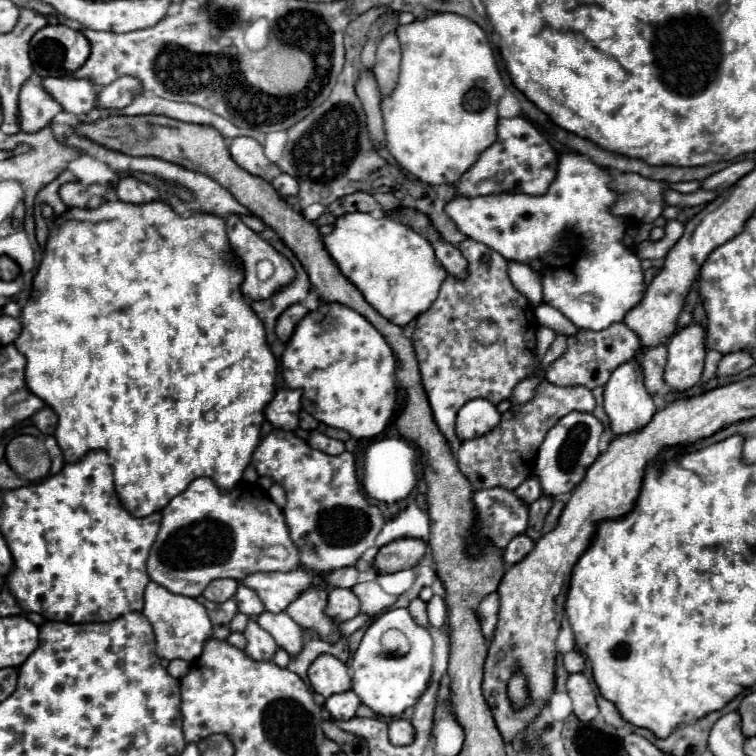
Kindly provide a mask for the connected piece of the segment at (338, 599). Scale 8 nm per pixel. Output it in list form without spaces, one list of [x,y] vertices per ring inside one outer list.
[[[330,588],[326,614],[336,622],[346,622],[360,612],[360,600],[350,588]]]

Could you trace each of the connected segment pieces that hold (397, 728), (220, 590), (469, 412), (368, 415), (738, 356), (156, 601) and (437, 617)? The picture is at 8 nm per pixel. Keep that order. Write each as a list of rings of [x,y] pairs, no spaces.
[[[396,718],[396,720],[392,720],[390,726],[388,726],[388,730],[390,730],[390,732],[388,732],[388,734],[390,734],[390,742],[396,744],[396,746],[412,744],[414,734],[416,734],[414,726],[412,726],[408,720],[404,720],[404,718]]]
[[[222,578],[222,580],[212,580],[208,584],[208,588],[204,590],[204,598],[206,600],[212,600],[212,602],[224,602],[224,600],[230,600],[234,594],[236,594],[236,588],[238,588],[238,582],[236,580],[230,580],[230,578]]]
[[[470,400],[466,402],[456,418],[456,434],[460,440],[472,440],[488,434],[500,424],[500,412],[490,400]]]
[[[320,304],[318,310],[310,312],[294,330],[290,342],[286,344],[286,350],[282,354],[282,374],[284,374],[284,380],[288,384],[288,388],[296,388],[296,390],[302,390],[302,408],[312,414],[318,422],[324,422],[326,426],[332,426],[332,428],[340,428],[344,432],[348,432],[350,436],[354,438],[374,438],[378,436],[390,422],[392,418],[392,412],[394,412],[394,402],[396,402],[396,380],[394,380],[394,372],[396,372],[396,358],[394,358],[394,352],[392,348],[386,344],[384,336],[364,318],[360,316],[356,310],[348,308],[348,306],[342,306],[342,304]]]
[[[732,352],[732,354],[724,354],[722,360],[718,362],[718,376],[732,376],[738,374],[746,368],[750,368],[754,364],[752,356],[748,352]]]
[[[150,582],[146,586],[144,598],[146,598],[146,604],[144,604],[142,612],[154,628],[156,654],[166,660],[180,658],[186,662],[194,662],[200,656],[200,652],[204,650],[204,644],[212,638],[212,622],[208,620],[206,608],[200,602],[196,602],[194,598],[172,594],[170,590],[166,590],[164,586],[160,586],[156,582]]]
[[[432,596],[432,600],[428,602],[428,620],[430,620],[430,624],[434,628],[442,628],[446,624],[446,616],[448,616],[448,610],[446,610],[444,598]]]

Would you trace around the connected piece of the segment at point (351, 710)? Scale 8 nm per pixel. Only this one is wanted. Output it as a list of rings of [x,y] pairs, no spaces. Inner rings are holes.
[[[348,690],[348,692],[330,696],[324,706],[334,720],[350,720],[352,716],[356,716],[358,704],[360,704],[360,698],[352,690]]]

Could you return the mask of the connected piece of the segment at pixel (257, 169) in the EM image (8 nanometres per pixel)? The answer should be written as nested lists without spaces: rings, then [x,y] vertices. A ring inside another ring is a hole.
[[[238,136],[228,146],[230,156],[234,162],[254,176],[262,176],[264,170],[270,166],[270,160],[264,156],[264,148],[248,136]]]

